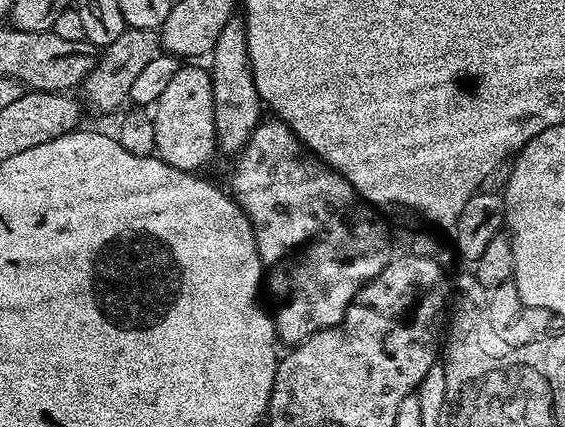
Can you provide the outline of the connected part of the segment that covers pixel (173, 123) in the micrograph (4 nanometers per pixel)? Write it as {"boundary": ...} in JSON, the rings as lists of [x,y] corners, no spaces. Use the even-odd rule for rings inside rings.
{"boundary":[[[180,66],[169,86],[153,106],[155,122],[154,155],[171,168],[198,173],[217,156],[215,135],[215,99],[211,96],[211,78],[206,67]]]}

